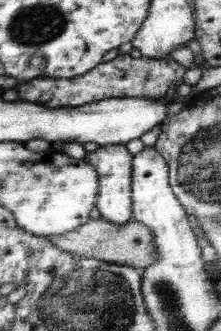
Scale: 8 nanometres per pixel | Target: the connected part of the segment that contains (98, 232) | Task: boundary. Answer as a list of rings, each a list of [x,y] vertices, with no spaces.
[[[88,219],[83,225],[64,234],[47,236],[47,239],[60,250],[76,254],[82,258],[96,258],[102,262],[114,262],[120,265],[145,269],[155,261],[155,246],[153,234],[142,222],[127,222],[127,224],[112,224],[107,219]]]

